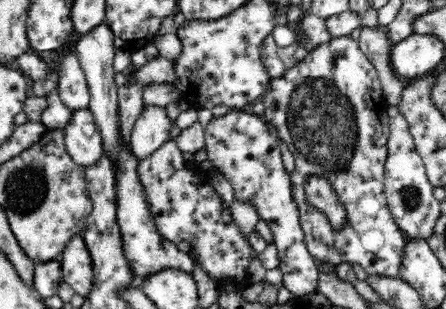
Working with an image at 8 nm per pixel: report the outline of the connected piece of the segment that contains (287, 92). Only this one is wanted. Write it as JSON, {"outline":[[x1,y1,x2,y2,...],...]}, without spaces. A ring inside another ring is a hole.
{"outline":[[348,35,332,38,328,43,317,45,313,48,312,52,308,51,302,60,297,61,292,67,286,69,280,77,271,78,270,81,268,81,266,91,264,91,264,95,262,95,261,103,263,104,262,118,268,123,268,125,270,125,270,128,275,128,275,138,279,138,282,142,286,143,286,147,292,152,292,155,295,158,296,169,289,174,291,176,291,197,295,203,295,208,299,213,299,223,302,232,304,232,304,242,306,242,308,253,316,260,329,262,334,266,341,263,358,263,358,265,361,265,365,269,366,274,384,276,386,278,398,278,398,267,400,267,400,261,402,261,402,253,404,253,404,250,402,249,404,249,404,245,406,245,406,242,404,242,406,235,394,222,391,212,389,211,385,193,385,165,386,160,388,159,388,139,390,137,390,118,387,114,389,105,384,100,377,71,372,65,372,62,366,57,366,54,360,49,359,43,354,40,351,35],[310,175,316,175,317,177,321,177,321,179,327,179,330,186,333,188,333,191,337,194,339,203,343,206,343,209,347,214,347,221,340,230,336,230,336,228,330,224,330,220,328,220,328,216,326,216,324,212,319,211,311,204,308,204,308,198,306,198,304,186]]}

